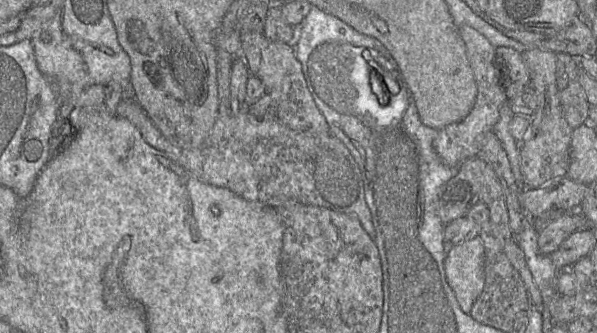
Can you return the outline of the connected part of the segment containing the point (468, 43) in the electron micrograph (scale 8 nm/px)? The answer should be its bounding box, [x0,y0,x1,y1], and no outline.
[433,26,507,168]

